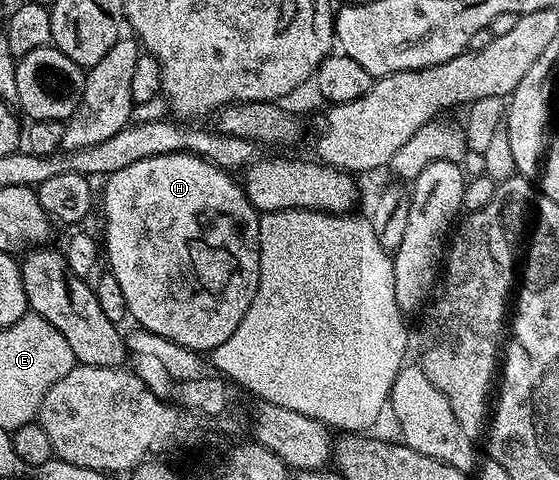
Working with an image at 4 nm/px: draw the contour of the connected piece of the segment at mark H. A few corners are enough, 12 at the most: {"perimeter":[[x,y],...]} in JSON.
{"perimeter":[[169,152],[105,177],[129,319],[199,354],[260,282],[259,211]]}

